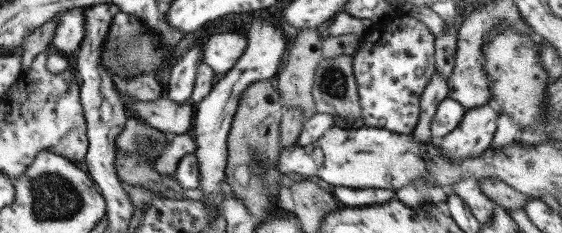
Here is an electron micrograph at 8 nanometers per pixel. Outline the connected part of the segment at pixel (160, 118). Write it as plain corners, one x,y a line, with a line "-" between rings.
121,93
117,95
127,114
139,117
163,135
187,134
190,130
194,105
189,101
177,104
162,97
152,101
138,101

